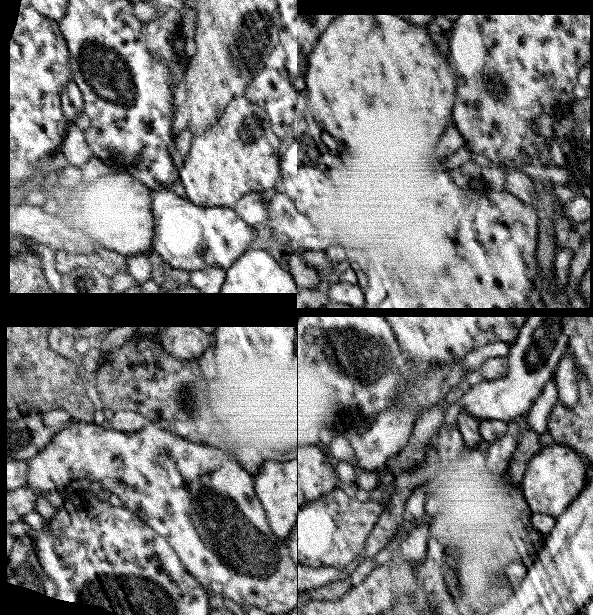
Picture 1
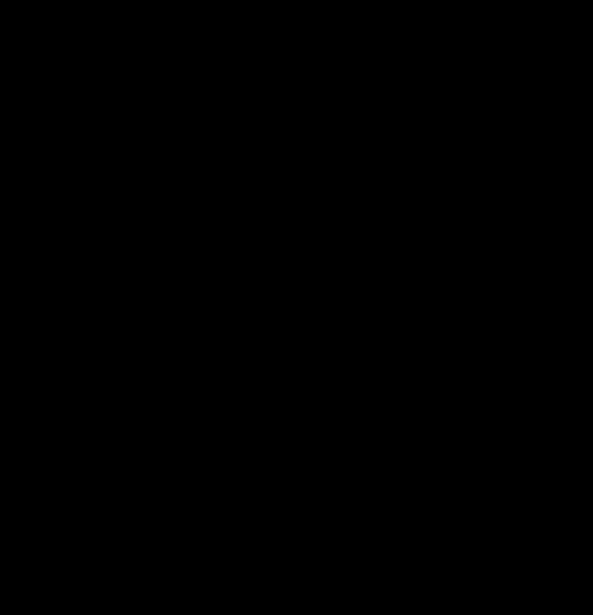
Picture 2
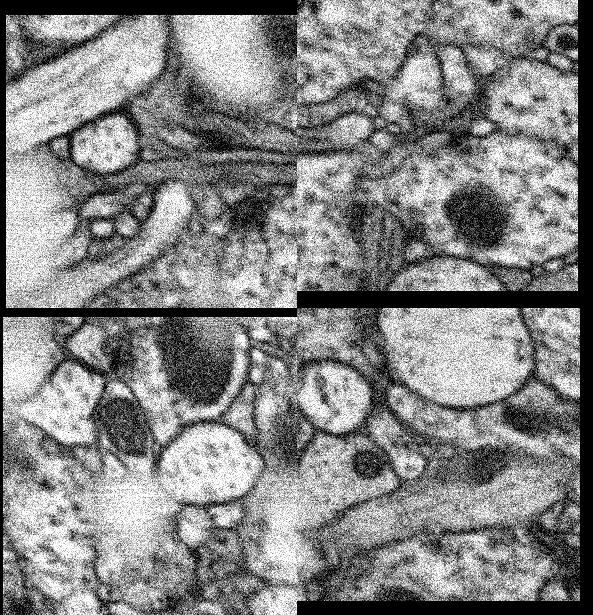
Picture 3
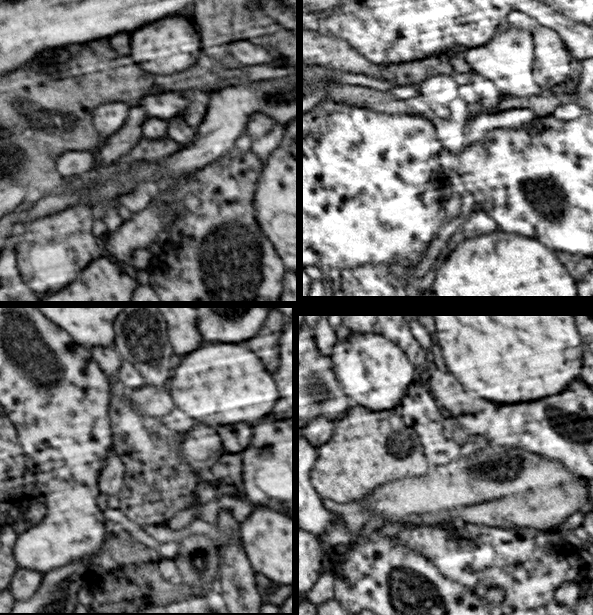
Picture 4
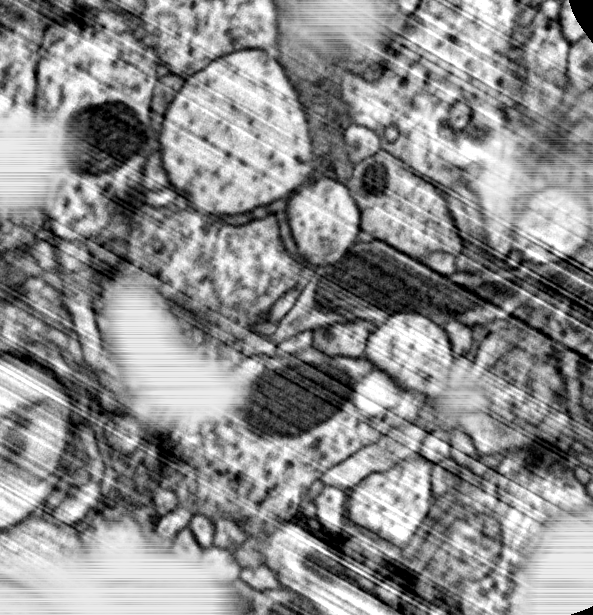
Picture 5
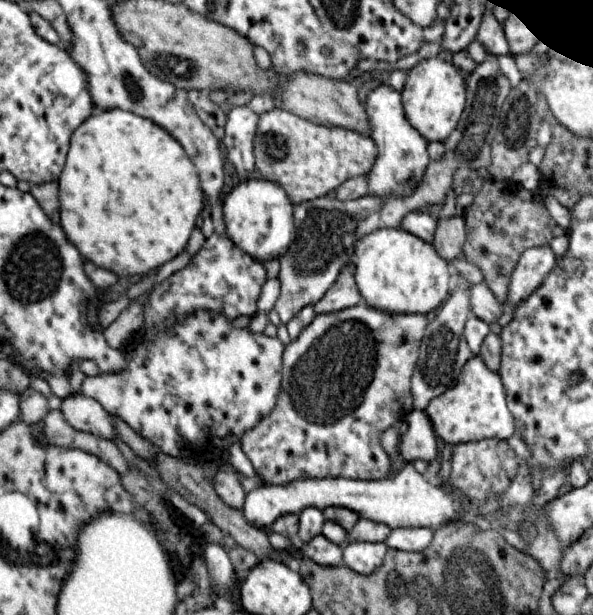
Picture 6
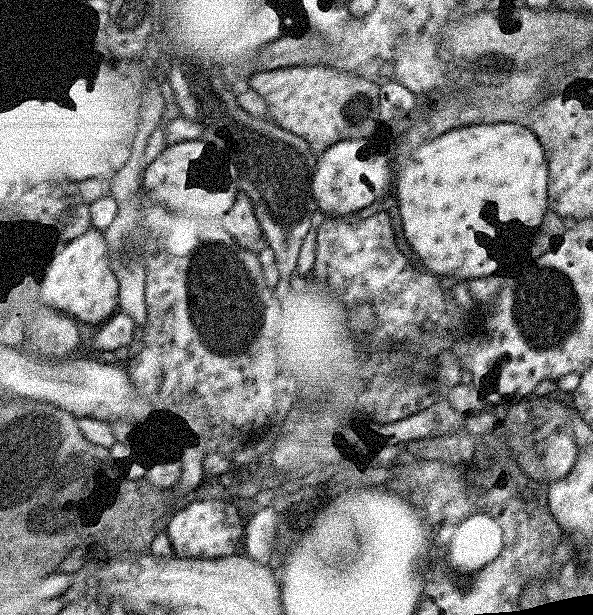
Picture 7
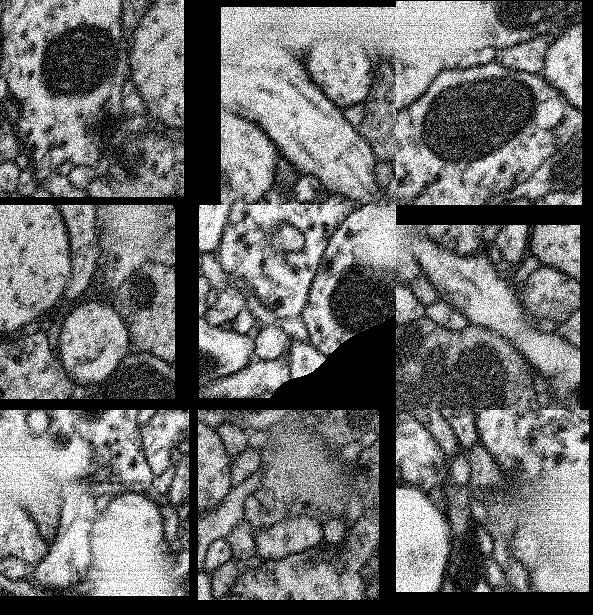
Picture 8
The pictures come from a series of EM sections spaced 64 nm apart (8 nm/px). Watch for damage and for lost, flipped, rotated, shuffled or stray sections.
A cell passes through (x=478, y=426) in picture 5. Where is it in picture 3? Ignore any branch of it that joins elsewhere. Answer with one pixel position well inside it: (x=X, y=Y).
(x=111, y=563)

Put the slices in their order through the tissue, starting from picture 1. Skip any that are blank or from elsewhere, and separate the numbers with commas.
1, 4, 3, 6, 8, 7, 5

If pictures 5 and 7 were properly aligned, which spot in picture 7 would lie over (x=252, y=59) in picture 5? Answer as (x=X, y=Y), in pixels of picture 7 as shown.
(x=526, y=141)

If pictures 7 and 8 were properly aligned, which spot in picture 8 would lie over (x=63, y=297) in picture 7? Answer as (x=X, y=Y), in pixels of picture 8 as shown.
(x=574, y=261)

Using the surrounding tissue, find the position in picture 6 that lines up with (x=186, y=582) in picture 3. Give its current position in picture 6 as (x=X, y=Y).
(x=489, y=196)

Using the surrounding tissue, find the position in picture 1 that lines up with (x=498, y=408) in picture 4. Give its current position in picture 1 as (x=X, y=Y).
(x=300, y=73)

